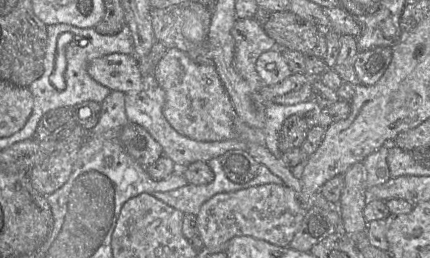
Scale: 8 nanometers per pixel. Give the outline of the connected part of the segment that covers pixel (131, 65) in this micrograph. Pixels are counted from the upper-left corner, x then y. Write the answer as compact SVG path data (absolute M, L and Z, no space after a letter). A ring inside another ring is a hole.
M113 53L96 58L88 64L87 72L100 85L125 95L138 93L146 87L134 55Z

